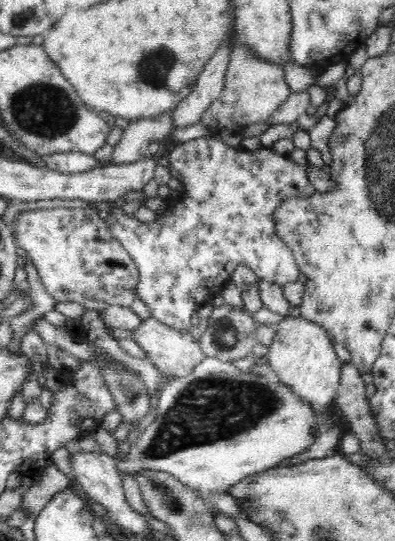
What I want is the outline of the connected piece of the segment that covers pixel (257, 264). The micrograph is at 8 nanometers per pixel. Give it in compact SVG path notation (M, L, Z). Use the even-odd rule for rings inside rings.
M210 134L176 145L173 150L169 152L169 164L172 169L175 169L181 175L185 194L178 196L175 200L168 199L169 206L167 212L158 215L154 222L140 222L133 215L128 216L122 208L115 208L115 206L113 206L109 215L104 218L104 220L107 221L107 231L109 231L109 235L123 245L123 248L131 255L133 262L136 264L137 270L139 271L139 284L136 286L136 294L137 297L141 299L141 302L145 303L145 306L149 308L153 318L156 318L161 324L166 324L169 328L174 328L179 332L192 330L191 316L196 314L197 308L200 308L204 303L211 301L214 296L218 295L223 286L231 280L235 267L241 265L245 265L253 270L258 279L275 281L275 283L282 287L288 282L297 281L297 277L300 273L298 264L294 259L293 251L289 250L288 246L284 245L280 237L276 234L274 213L275 210L278 210L278 206L283 200L309 199L317 192L316 187L311 185L311 182L307 179L305 168L293 160L290 160L288 156L273 151L272 148L262 147L257 151L240 150L227 145L222 140L211 137Z

